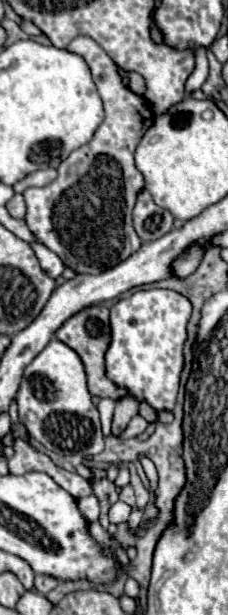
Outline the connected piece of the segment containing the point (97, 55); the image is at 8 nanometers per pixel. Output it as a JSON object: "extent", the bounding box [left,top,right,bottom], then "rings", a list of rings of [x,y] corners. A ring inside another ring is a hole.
{"extent":[24,36,154,274],"rings":[[[78,36],[66,50],[86,60],[106,118],[92,142],[74,150],[60,164],[58,178],[52,184],[24,192],[24,220],[36,240],[62,258],[66,268],[72,268],[76,274],[100,274],[126,260],[142,244],[132,226],[132,208],[138,192],[144,188],[144,178],[134,164],[134,150],[142,134],[152,126],[154,114],[142,96],[122,84],[116,64],[92,38]]]}

